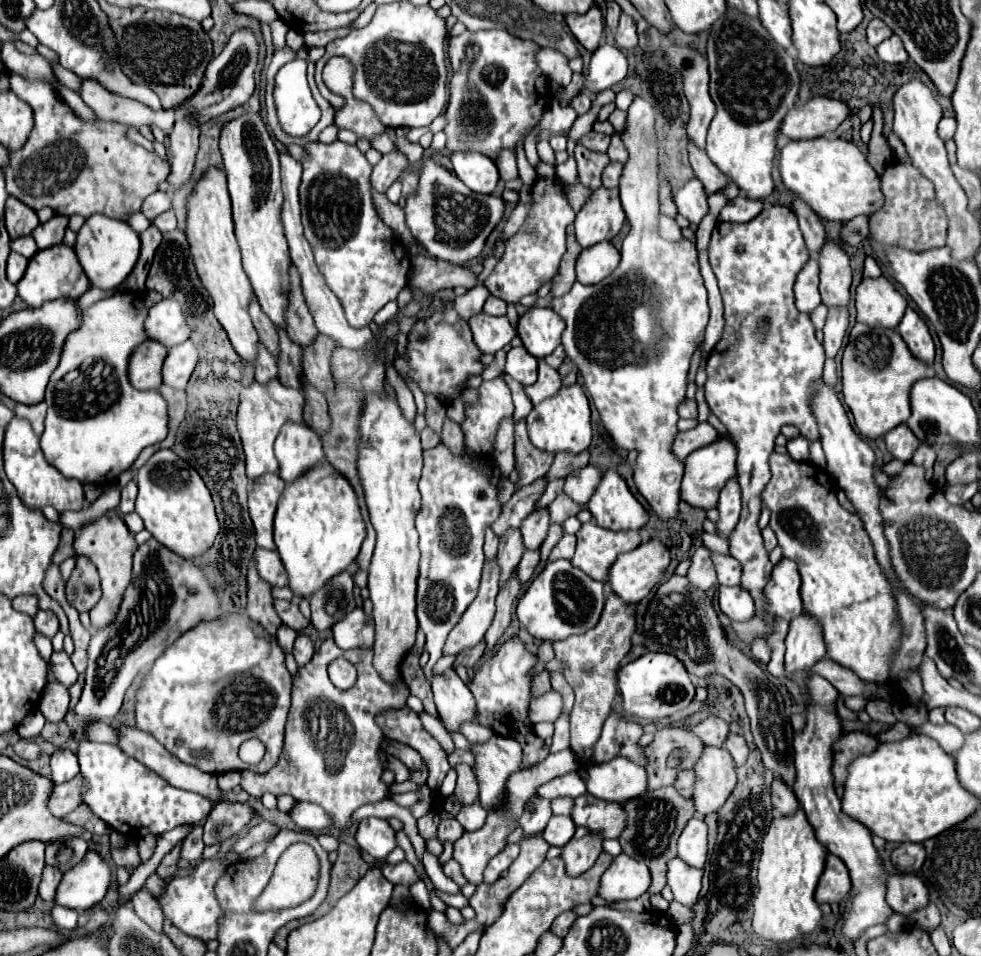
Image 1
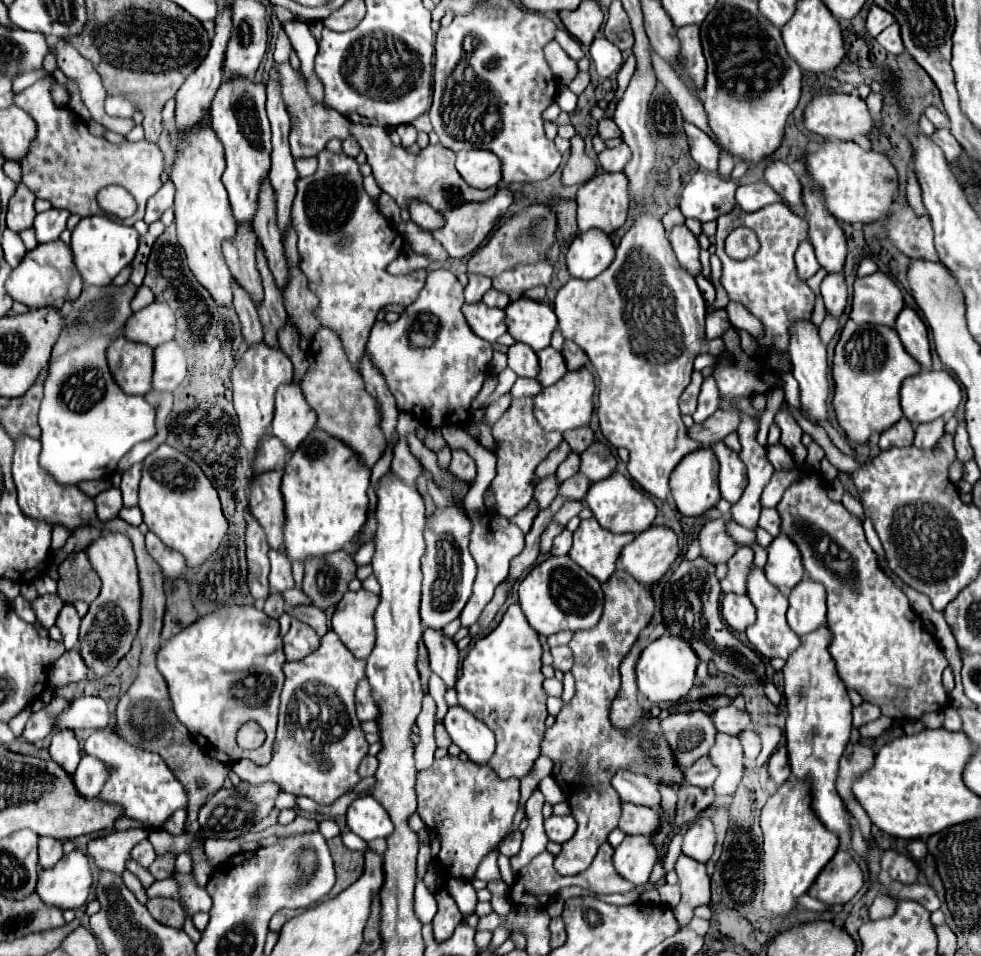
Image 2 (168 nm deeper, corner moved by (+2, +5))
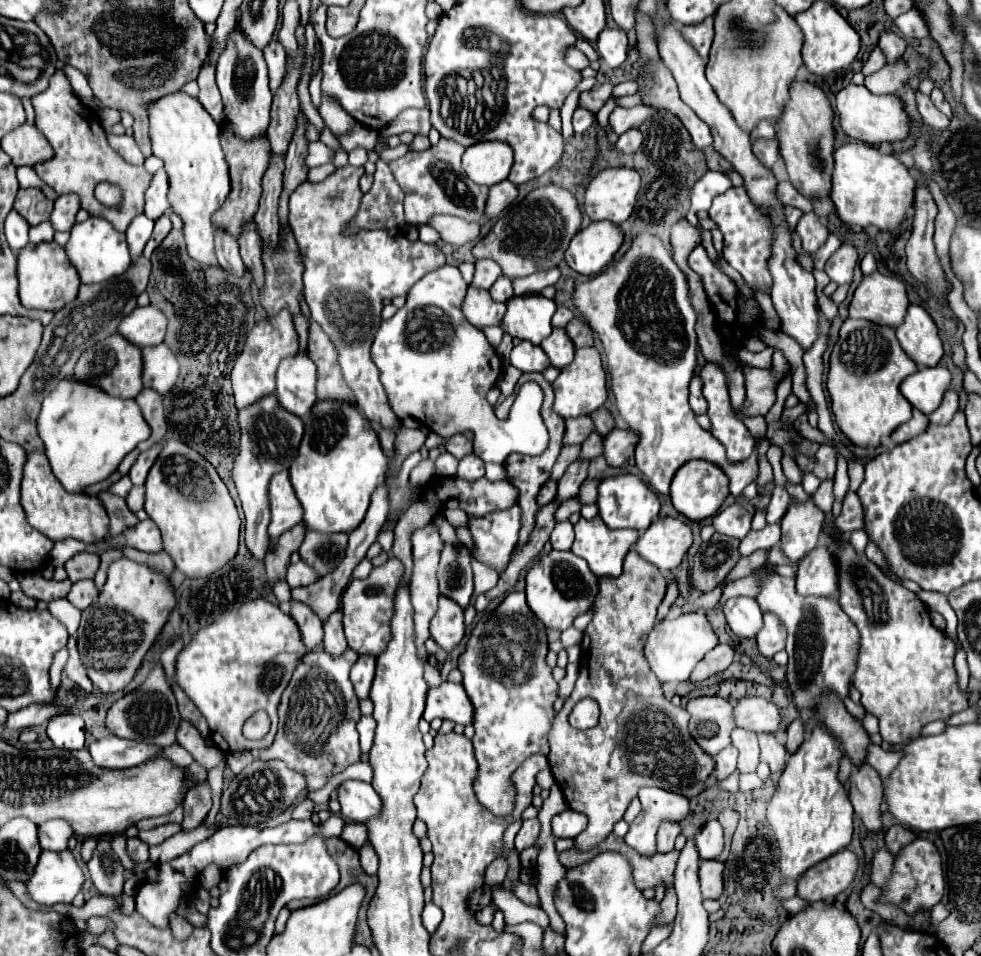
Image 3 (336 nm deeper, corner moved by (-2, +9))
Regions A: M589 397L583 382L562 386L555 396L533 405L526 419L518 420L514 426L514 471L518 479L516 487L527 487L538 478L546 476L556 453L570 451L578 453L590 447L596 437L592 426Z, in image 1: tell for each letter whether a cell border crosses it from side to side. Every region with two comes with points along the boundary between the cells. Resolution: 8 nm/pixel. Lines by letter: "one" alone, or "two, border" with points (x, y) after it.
A: two, border (526, 419), (525, 425), (530, 441), (536, 447), (552, 450), (555, 453)

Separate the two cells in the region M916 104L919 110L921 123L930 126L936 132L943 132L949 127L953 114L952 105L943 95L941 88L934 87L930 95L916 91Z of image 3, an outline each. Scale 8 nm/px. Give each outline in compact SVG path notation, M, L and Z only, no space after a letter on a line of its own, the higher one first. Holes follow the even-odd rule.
M935 86L929 96L937 109L940 109L947 117L952 117L954 112L951 107L952 105L948 103L948 100L945 98L945 95L943 95L941 88L937 88L937 86Z
M916 91L916 104L919 110L921 123L930 126L936 132L943 132L949 127L950 117L935 107L929 95Z

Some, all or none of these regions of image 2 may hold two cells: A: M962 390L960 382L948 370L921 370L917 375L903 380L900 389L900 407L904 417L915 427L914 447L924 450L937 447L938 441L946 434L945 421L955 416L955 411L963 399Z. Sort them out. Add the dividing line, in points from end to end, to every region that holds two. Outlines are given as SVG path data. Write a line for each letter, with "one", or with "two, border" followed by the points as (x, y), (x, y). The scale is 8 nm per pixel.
A: two, border (946, 419), (937, 418), (930, 422), (923, 422), (915, 427)

